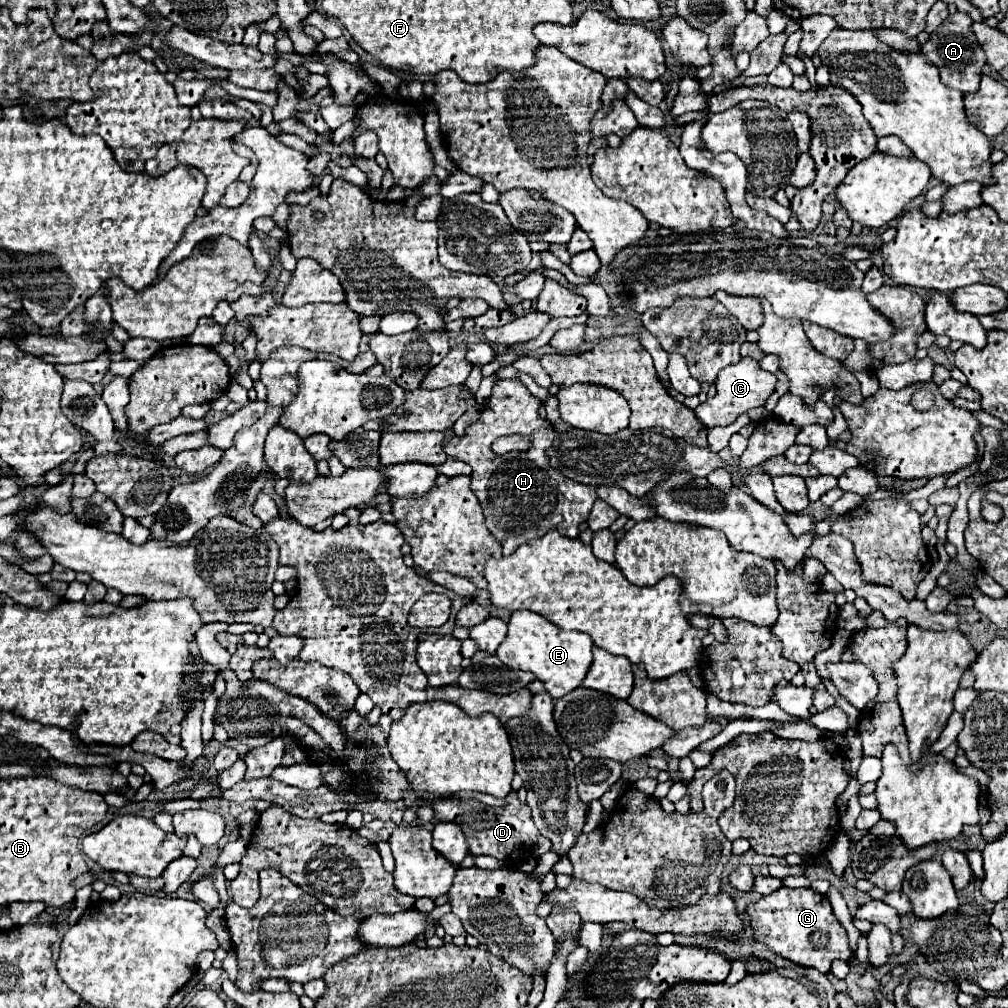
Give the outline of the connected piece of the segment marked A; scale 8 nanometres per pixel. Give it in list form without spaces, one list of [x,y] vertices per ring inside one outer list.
[[[954,13],[950,15],[934,33],[930,33],[928,41],[922,45],[920,53],[928,59],[928,63],[936,65],[940,69],[940,81],[950,87],[958,89],[962,93],[974,93],[980,85],[982,67],[986,65],[986,53],[978,45],[974,33],[972,33],[972,19],[968,13]]]

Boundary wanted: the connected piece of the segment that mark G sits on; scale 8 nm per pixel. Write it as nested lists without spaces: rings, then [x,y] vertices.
[[[780,887],[778,891],[764,895],[760,901],[750,903],[744,915],[750,919],[750,927],[758,943],[764,943],[770,951],[796,965],[816,967],[820,973],[826,973],[834,959],[848,961],[850,957],[844,927],[834,917],[828,899],[812,889]]]

